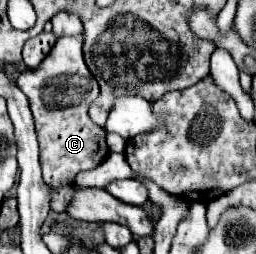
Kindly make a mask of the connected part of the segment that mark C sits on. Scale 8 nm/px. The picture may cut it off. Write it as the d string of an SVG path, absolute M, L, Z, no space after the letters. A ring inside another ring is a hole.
M62 36L52 48L50 56L34 70L22 72L16 80L18 88L28 96L30 110L36 122L36 134L40 142L40 166L44 182L52 188L74 182L74 176L84 170L96 168L108 156L104 140L104 128L94 124L88 116L90 102L98 96L98 82L88 70L82 56L84 36Z

